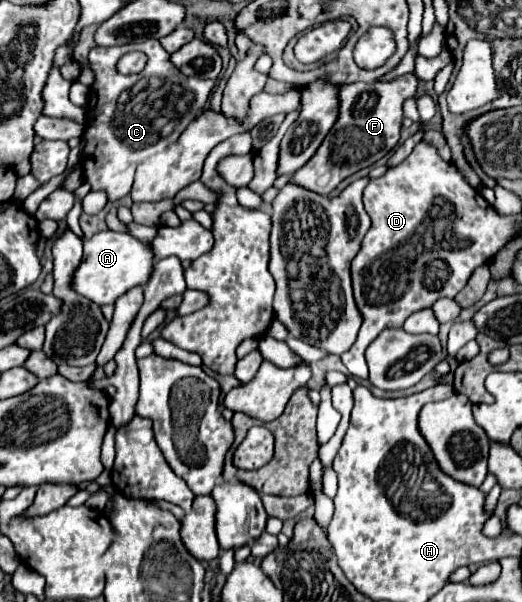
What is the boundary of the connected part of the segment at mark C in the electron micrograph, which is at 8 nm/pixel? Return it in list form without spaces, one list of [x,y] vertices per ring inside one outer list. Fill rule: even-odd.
[[[155,38],[125,46],[97,46],[89,52],[89,64],[93,66],[97,78],[89,94],[87,124],[83,134],[87,138],[87,146],[81,154],[81,166],[91,188],[105,190],[109,200],[117,202],[131,192],[139,162],[165,150],[201,114],[215,82],[181,74],[181,70],[171,64],[169,52]],[[131,50],[145,52],[149,62],[143,72],[135,76],[121,76],[117,74],[115,64]]]

